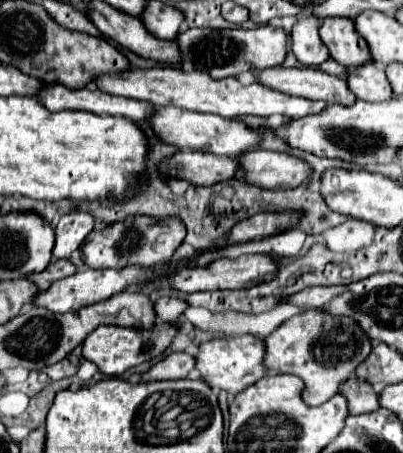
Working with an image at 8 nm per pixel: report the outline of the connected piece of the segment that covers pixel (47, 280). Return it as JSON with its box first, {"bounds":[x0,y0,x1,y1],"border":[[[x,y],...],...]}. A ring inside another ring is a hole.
{"bounds":[27,260,75,288],"border":[[[51,260],[49,266],[43,272],[27,276],[27,280],[33,282],[33,284],[37,284],[39,288],[45,288],[45,286],[53,284],[55,280],[71,276],[73,272],[75,272],[75,268],[73,268],[73,264],[69,260]]]}

